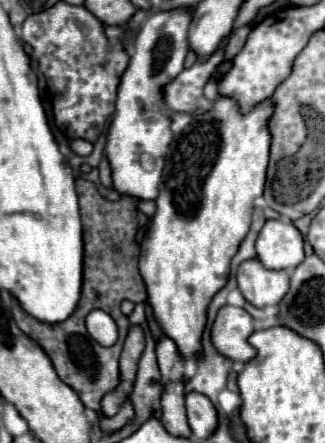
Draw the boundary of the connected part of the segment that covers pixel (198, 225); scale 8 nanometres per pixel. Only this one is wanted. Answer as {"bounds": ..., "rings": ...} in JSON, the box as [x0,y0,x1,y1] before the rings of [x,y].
{"bounds":[139,95,273,359],"rings":[[[219,95],[213,103],[213,109],[193,115],[191,125],[173,137],[169,145],[159,197],[155,199],[157,211],[149,221],[151,225],[141,245],[139,271],[147,285],[147,299],[155,317],[161,323],[165,335],[177,343],[183,359],[193,357],[201,349],[207,305],[211,297],[227,283],[231,259],[251,225],[253,201],[263,193],[271,143],[269,115],[273,115],[273,99],[265,99],[251,111],[241,113],[241,107],[235,99]]]}

